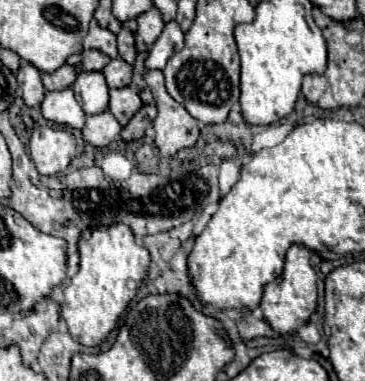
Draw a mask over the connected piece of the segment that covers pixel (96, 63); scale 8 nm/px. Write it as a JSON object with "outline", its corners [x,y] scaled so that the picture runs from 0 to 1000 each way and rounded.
{"outline":[[[225,131],[219,142],[203,142],[186,152],[192,173],[236,189],[274,189],[296,163],[301,152],[268,131]]]}

